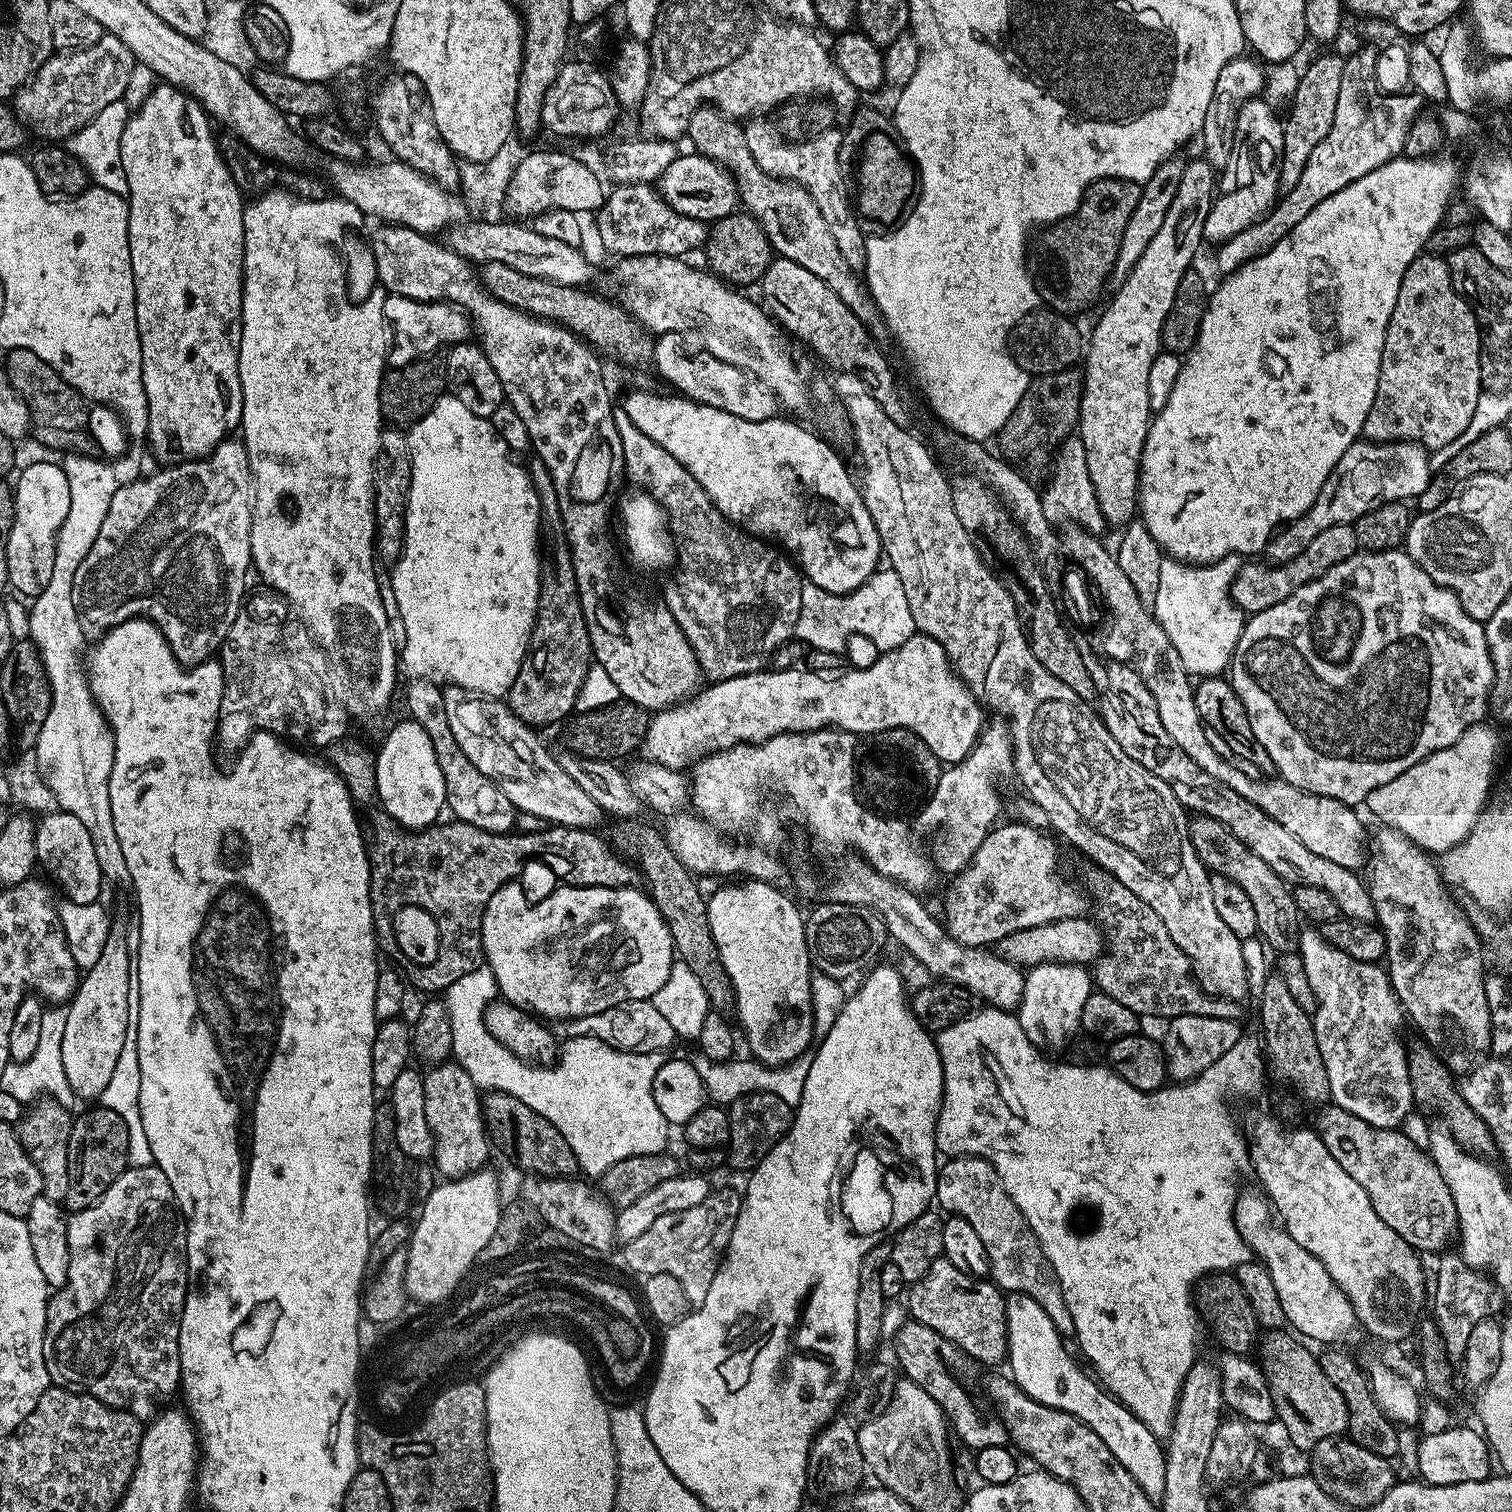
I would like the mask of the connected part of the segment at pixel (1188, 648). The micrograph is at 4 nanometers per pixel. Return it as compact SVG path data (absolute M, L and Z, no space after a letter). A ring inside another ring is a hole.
M1164 558L1158 570L1158 590L1154 602L1150 606L1156 621L1166 630L1174 650L1178 650L1178 658L1182 658L1184 669L1193 677L1220 676L1231 665L1232 656L1236 652L1236 644L1246 623L1245 613L1235 607L1230 599L1230 589L1236 579L1237 569L1227 568L1227 563L1217 562L1207 566L1199 564L1181 564L1178 560Z

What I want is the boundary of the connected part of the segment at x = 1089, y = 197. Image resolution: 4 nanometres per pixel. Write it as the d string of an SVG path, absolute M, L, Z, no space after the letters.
M1095 180L1086 191L1084 191L1084 201L1080 204L1080 207L1073 211L1071 216L1067 216L1064 220L1057 220L1055 224L1047 227L1045 232L1036 242L1034 242L1034 248L1036 244L1036 252L1029 251L1026 259L1028 262L1028 270L1032 273L1036 281L1036 289L1040 295L1041 301L1051 311L1061 314L1076 314L1072 312L1080 312L1087 304L1092 304L1096 300L1096 295L1104 288L1104 283L1109 283L1112 275L1112 267L1116 261L1116 255L1118 254L1118 244L1122 242L1122 234L1126 234L1126 222L1130 222L1130 214L1134 214L1134 206L1138 206L1140 201L1140 189L1141 185L1137 184L1135 180Z

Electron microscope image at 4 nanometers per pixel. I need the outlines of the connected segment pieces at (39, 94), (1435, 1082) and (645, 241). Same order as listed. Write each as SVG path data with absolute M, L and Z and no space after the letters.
M107 34L94 42L94 46L69 51L68 60L60 56L63 55L56 54L47 60L14 97L14 111L24 128L33 128L48 142L67 141L99 112L106 110L110 102L124 100L132 84L132 71L138 68L138 62L130 50L126 50L118 38Z
M1417 1042L1408 1048L1408 1065L1410 1066L1410 1086L1412 1087L1412 1099L1417 1105L1429 1108L1441 1116L1443 1127L1449 1128L1458 1143L1467 1152L1477 1154L1491 1153L1494 1148L1492 1134L1486 1122L1468 1105L1462 1098L1457 1081L1447 1064L1423 1042Z
M621 184L607 193L605 202L595 213L596 232L608 252L617 252L617 257L630 256L678 256L687 257L687 252L696 252L708 243L709 225L703 220L695 220L686 214L678 214L661 198L659 191L652 184Z

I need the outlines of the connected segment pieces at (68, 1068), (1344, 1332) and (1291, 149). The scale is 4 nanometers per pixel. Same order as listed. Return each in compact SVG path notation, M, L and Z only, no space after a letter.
M111 924L107 934L102 954L94 966L87 969L77 985L76 992L67 1005L67 1018L65 1033L62 1034L62 1066L65 1069L66 1080L70 1088L74 1090L77 1099L92 1098L99 1099L114 1074L115 1063L118 1062L118 1055L125 1045L126 1030L130 1026L129 1018L129 978L134 970L134 960L129 950L129 943L126 942L124 924Z
M1243 1189L1237 1195L1233 1214L1235 1228L1241 1242L1255 1254L1272 1277L1287 1325L1309 1341L1326 1342L1325 1344L1342 1342L1340 1340L1358 1328L1353 1304L1333 1282L1322 1262L1304 1246L1298 1245L1275 1220L1268 1198L1263 1193L1256 1192Z
M1320 56L1308 69L1304 68L1300 73L1297 92L1293 94L1290 107L1287 109L1288 120L1283 121L1284 125L1284 149L1280 159L1280 191L1281 193L1294 190L1298 186L1298 178L1302 178L1302 170L1306 170L1306 158L1314 151L1314 146L1326 138L1330 126L1334 122L1334 110L1338 106L1338 90L1342 90L1342 70L1344 69L1345 57L1341 56Z

